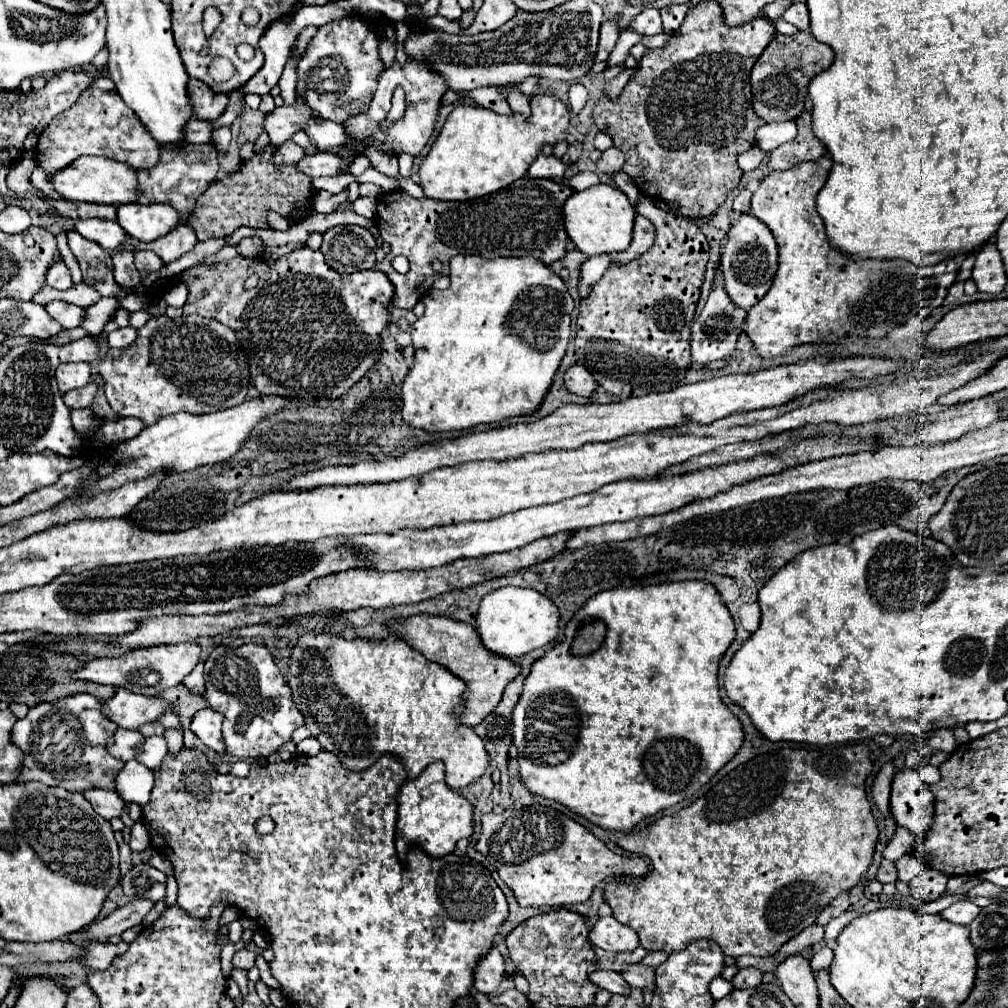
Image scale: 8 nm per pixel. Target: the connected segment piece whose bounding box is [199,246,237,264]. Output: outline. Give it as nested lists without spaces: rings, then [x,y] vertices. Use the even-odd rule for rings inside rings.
[[[225,246],[223,250],[219,250],[217,254],[211,254],[207,258],[203,258],[199,264],[215,264],[215,262],[223,262],[223,260],[231,260],[237,256],[237,250],[233,246]]]

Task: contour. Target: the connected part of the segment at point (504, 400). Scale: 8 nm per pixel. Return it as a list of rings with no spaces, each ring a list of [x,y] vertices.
[[[453,256],[451,258],[451,286],[447,290],[429,290],[421,302],[425,304],[425,312],[417,322],[411,326],[411,340],[415,346],[415,362],[409,374],[403,380],[403,408],[401,416],[403,422],[411,428],[419,428],[425,432],[453,432],[453,430],[465,430],[479,424],[495,424],[505,418],[513,416],[529,416],[535,414],[547,394],[547,388],[551,388],[553,376],[565,356],[569,334],[571,334],[571,312],[573,312],[573,300],[567,294],[567,288],[563,280],[545,264],[541,264],[535,258],[493,258],[485,260],[481,256]]]

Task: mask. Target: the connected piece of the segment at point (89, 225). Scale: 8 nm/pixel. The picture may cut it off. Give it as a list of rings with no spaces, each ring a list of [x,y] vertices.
[[[77,220],[75,228],[83,238],[97,242],[105,250],[115,250],[129,238],[127,232],[115,220]]]

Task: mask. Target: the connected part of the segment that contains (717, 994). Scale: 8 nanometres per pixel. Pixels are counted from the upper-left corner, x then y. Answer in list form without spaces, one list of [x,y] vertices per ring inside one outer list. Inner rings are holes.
[[[717,976],[713,982],[711,982],[711,986],[709,986],[709,992],[711,992],[711,996],[713,996],[713,1000],[719,1000],[719,998],[723,998],[723,996],[727,996],[727,994],[731,994],[731,990],[733,990],[733,986],[731,986],[731,982],[727,982],[727,980],[723,980],[721,976]]]

